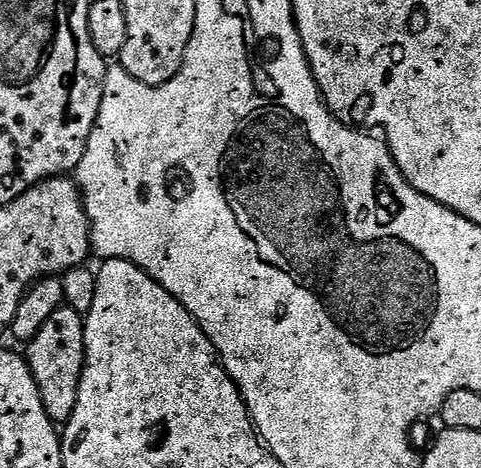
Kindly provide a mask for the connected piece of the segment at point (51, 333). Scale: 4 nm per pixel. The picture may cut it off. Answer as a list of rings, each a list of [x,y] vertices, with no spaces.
[[[66,304],[62,308],[58,308],[58,312],[54,312],[54,316],[50,316],[50,320],[46,320],[42,332],[38,332],[38,336],[34,336],[26,346],[28,367],[32,369],[32,375],[40,389],[42,408],[46,408],[46,416],[50,416],[52,421],[57,424],[67,422],[78,404],[80,377],[84,371],[84,320],[85,315]]]

